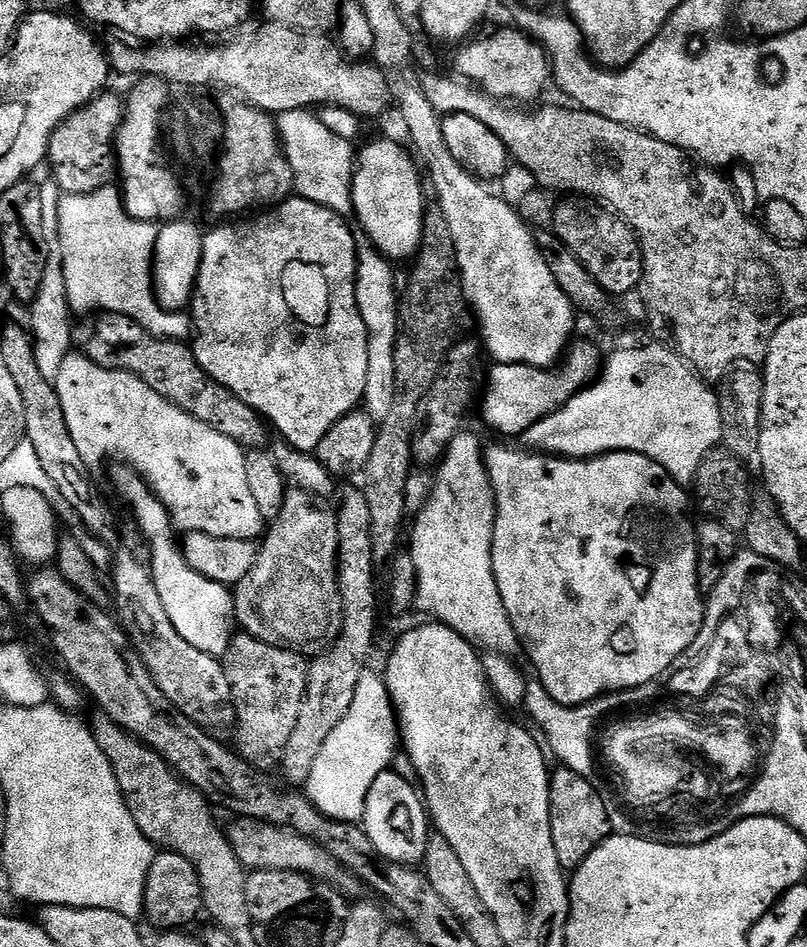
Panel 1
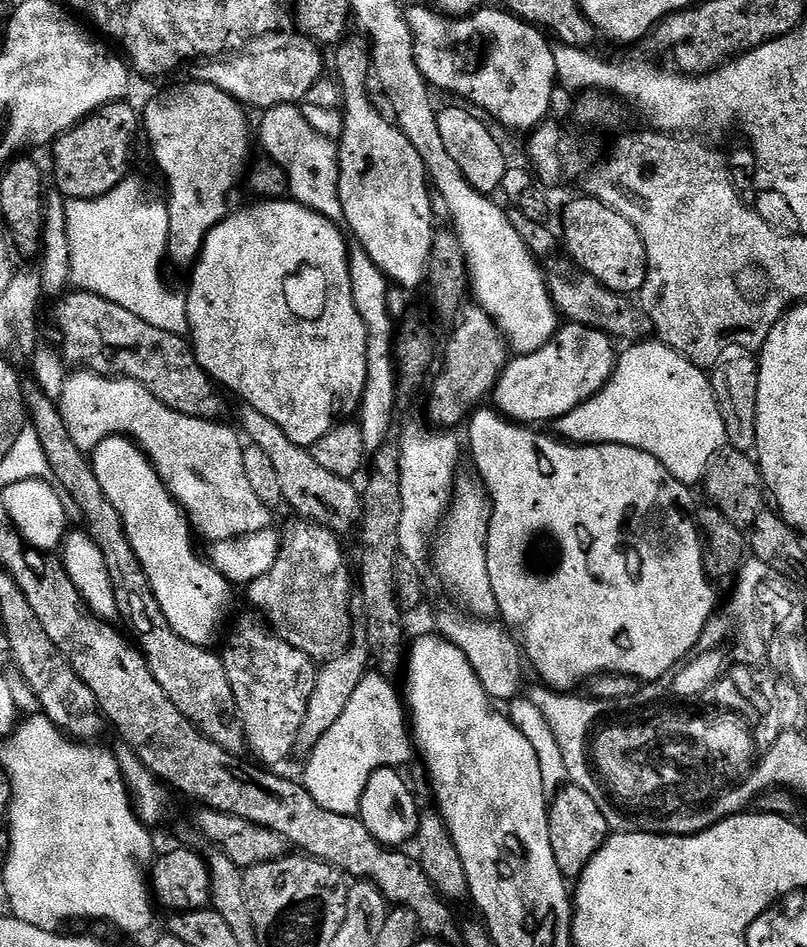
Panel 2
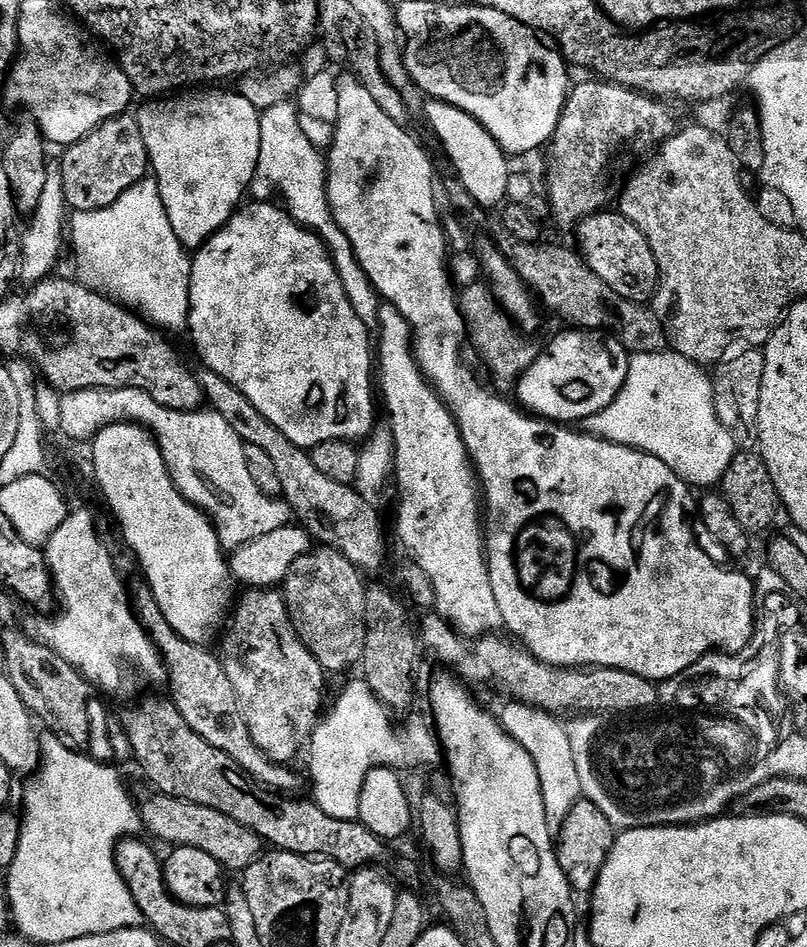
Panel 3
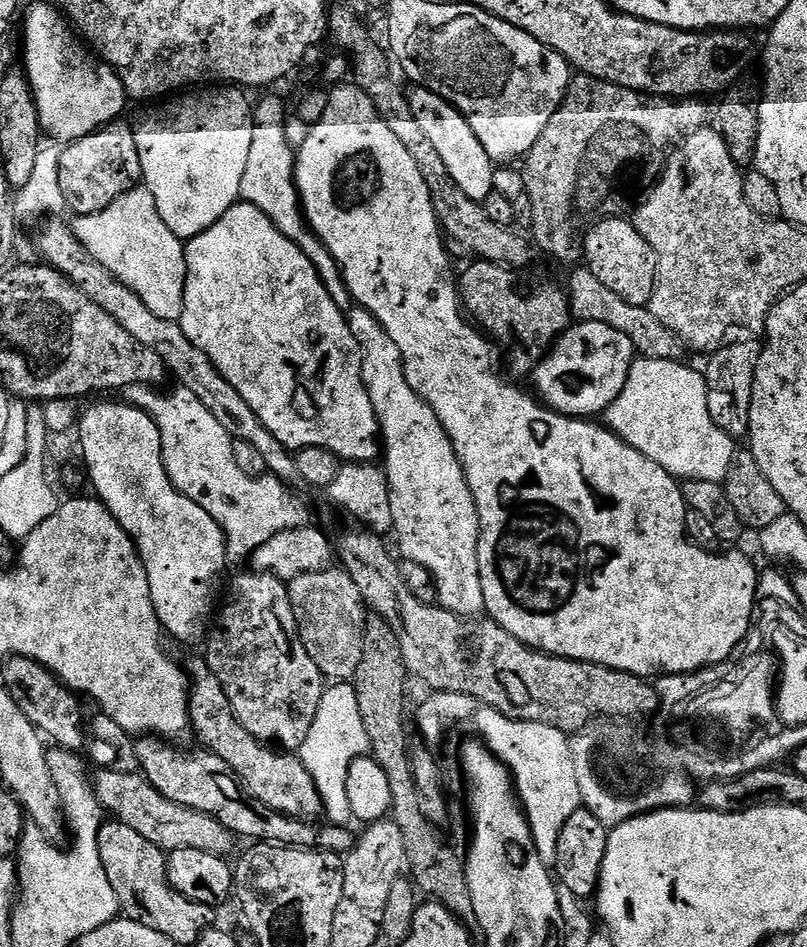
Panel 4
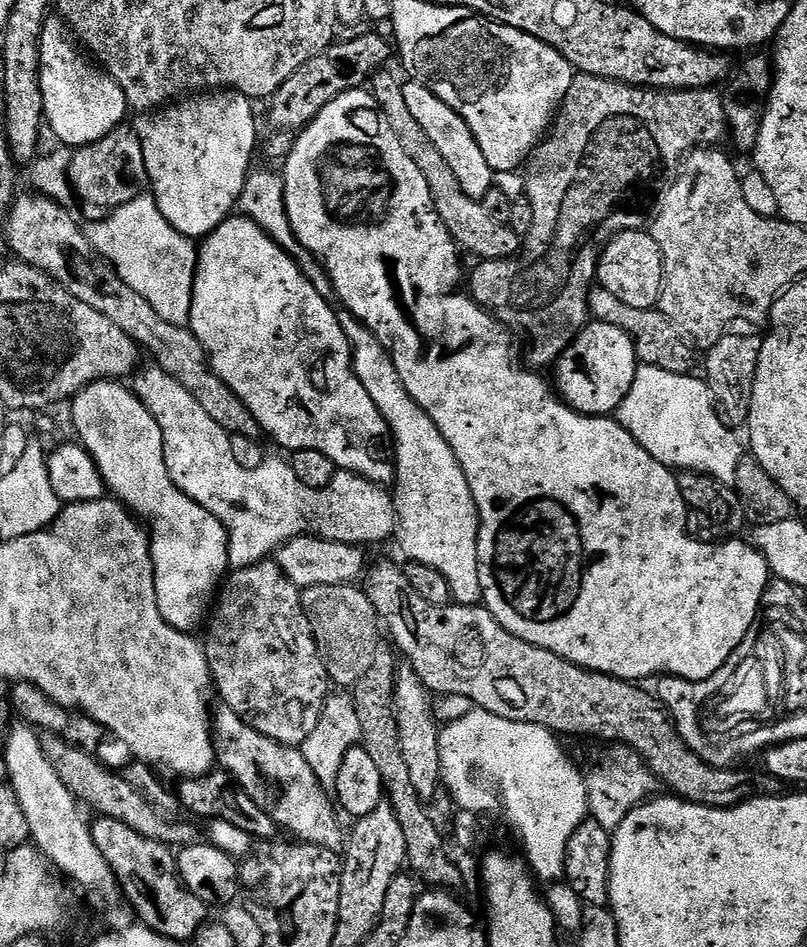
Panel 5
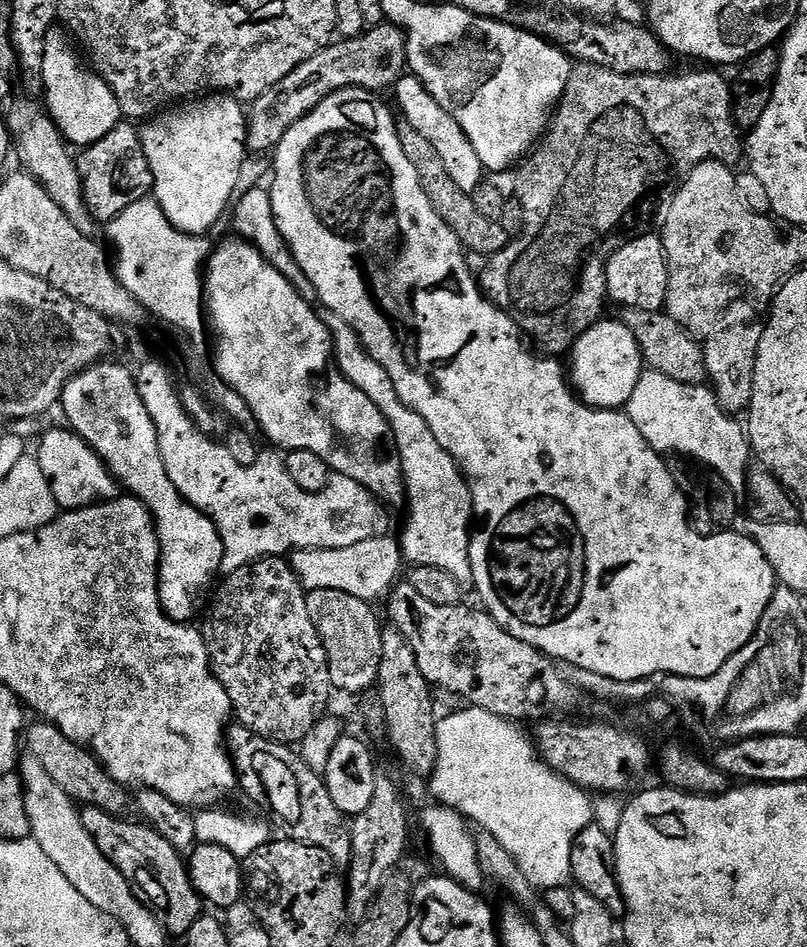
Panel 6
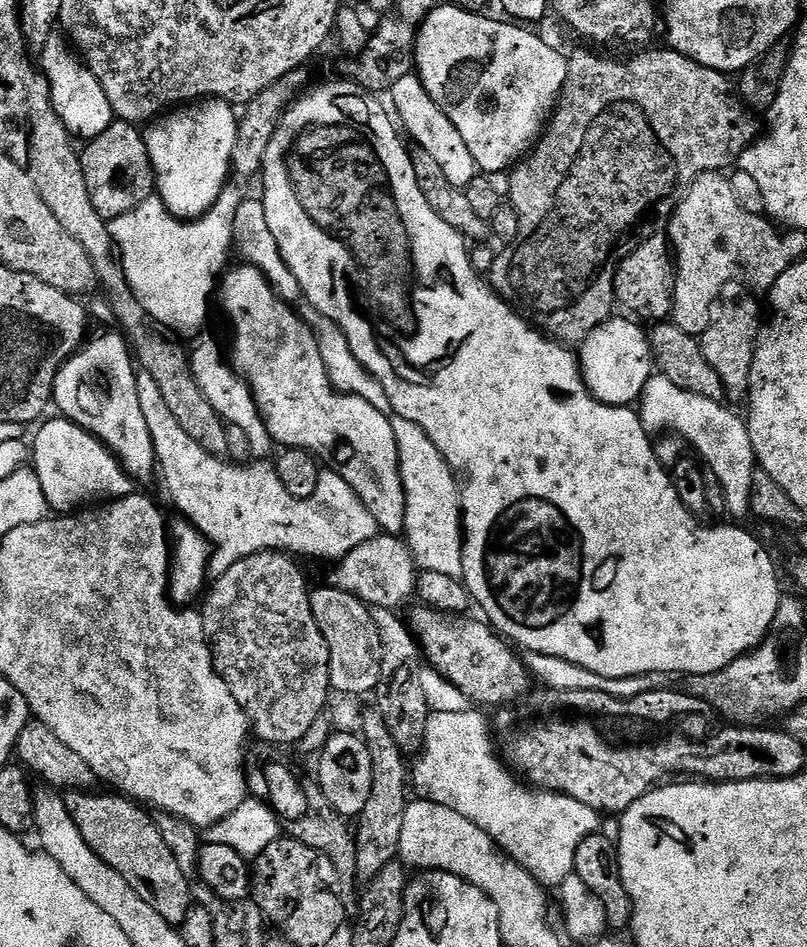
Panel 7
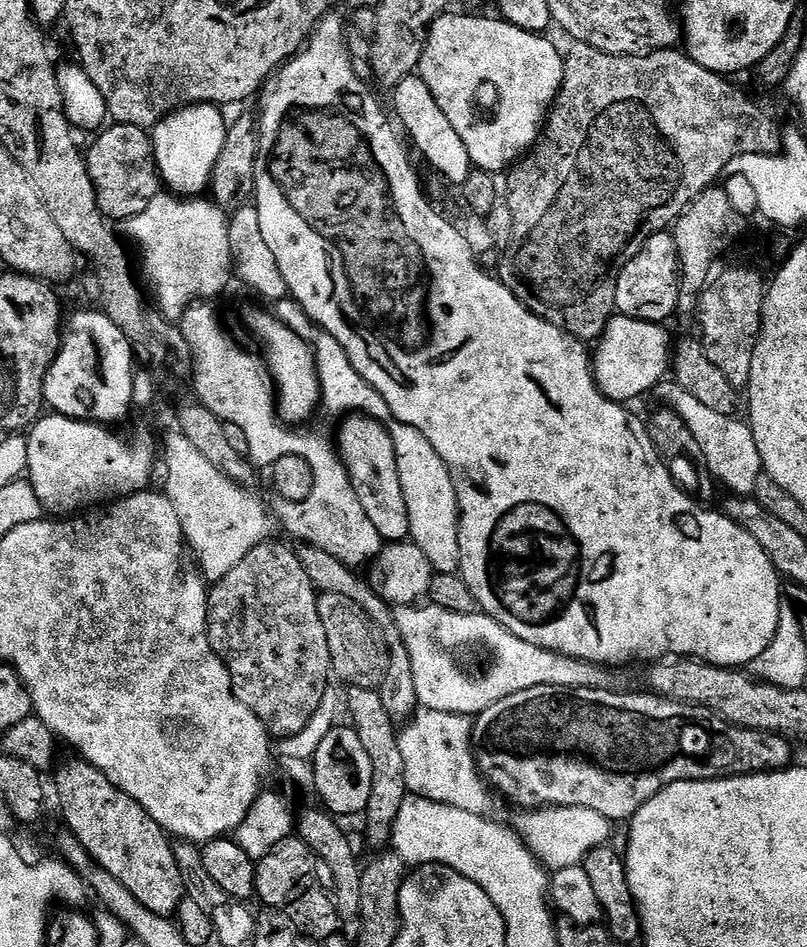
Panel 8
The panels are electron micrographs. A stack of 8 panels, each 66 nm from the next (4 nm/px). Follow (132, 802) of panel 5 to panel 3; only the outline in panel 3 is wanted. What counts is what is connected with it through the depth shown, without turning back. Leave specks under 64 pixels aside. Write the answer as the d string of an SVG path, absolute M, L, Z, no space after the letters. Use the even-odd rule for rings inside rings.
M151 795L145 798L144 805L139 805L140 819L145 829L149 828L158 839L165 840L168 846L204 850L211 858L216 859L223 869L236 874L243 873L244 869L261 855L260 836L246 826L234 822L234 818L226 818L226 814L210 810L210 806L186 802L173 796Z

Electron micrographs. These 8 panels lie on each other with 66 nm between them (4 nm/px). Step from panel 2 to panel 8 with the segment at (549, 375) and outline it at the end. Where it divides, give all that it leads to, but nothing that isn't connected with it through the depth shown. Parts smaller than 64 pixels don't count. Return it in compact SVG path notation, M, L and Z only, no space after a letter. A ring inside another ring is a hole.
M613 315L604 327L604 335L600 337L594 348L594 371L596 384L609 400L629 402L644 396L655 389L669 375L670 361L674 355L674 340L668 337L664 324L651 324L645 320L635 320L629 316Z

